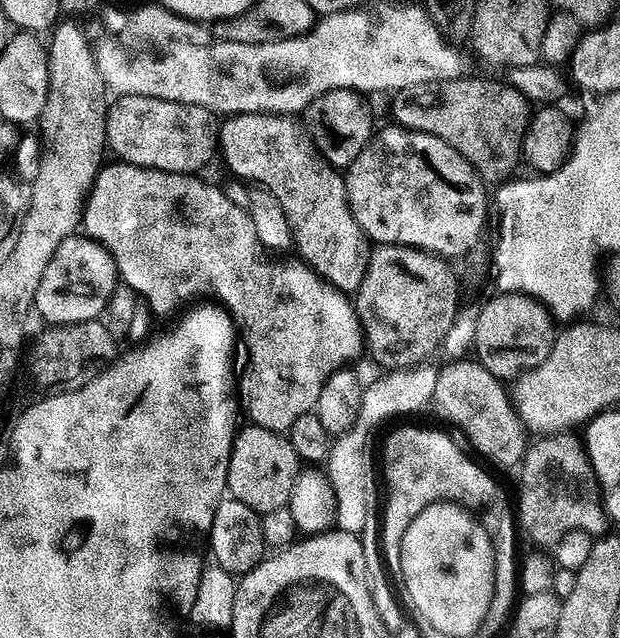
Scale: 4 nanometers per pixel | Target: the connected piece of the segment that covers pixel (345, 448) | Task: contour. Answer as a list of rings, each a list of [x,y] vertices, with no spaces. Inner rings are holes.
[[[388,370],[371,385],[365,387],[362,394],[362,406],[358,410],[358,418],[354,426],[344,436],[335,437],[331,441],[326,461],[326,475],[332,483],[336,495],[335,527],[345,532],[348,528],[360,528],[364,524],[364,512],[378,496],[378,476],[372,473],[372,468],[364,460],[352,460],[364,448],[372,428],[380,424],[380,420],[388,420],[391,416],[408,416],[411,412],[420,412],[424,407],[429,407],[436,389],[436,376],[416,376],[413,380],[403,380],[403,375]],[[377,488],[377,496],[376,496]],[[376,496],[376,497],[375,497]]]

